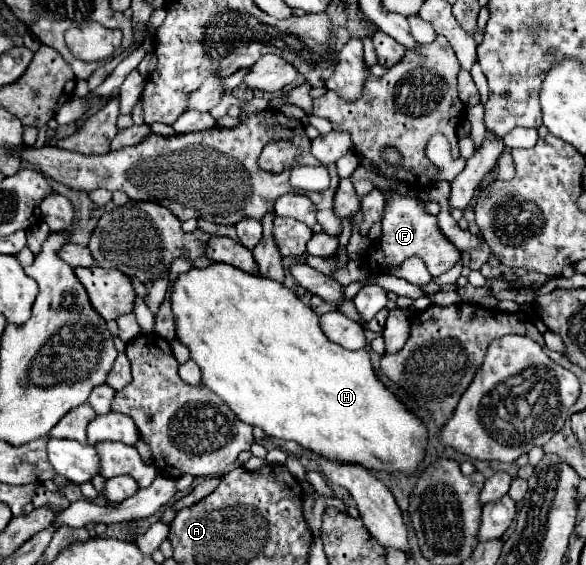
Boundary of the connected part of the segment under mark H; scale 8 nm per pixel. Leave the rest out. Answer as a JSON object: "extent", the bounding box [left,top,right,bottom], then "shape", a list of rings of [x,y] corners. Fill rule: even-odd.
{"extent":[170,263,426,473],"shape":[[[212,263],[204,269],[192,267],[188,273],[178,275],[178,279],[174,281],[172,291],[170,291],[170,307],[172,307],[174,325],[176,325],[176,339],[190,349],[190,359],[202,371],[202,385],[206,385],[210,391],[214,391],[238,415],[240,421],[264,429],[266,435],[296,441],[302,447],[308,447],[308,449],[312,449],[312,451],[316,451],[316,453],[320,453],[328,459],[334,459],[334,461],[340,461],[340,463],[360,463],[368,469],[412,473],[418,467],[418,463],[424,459],[426,425],[418,417],[408,413],[406,407],[378,381],[378,377],[372,371],[368,351],[366,349],[350,351],[350,349],[340,347],[338,343],[330,343],[328,337],[322,335],[322,329],[318,325],[318,315],[308,305],[304,305],[296,297],[296,293],[286,289],[282,283],[276,283],[274,279],[268,279],[268,277],[246,273],[246,271],[236,269],[228,263]]]}

